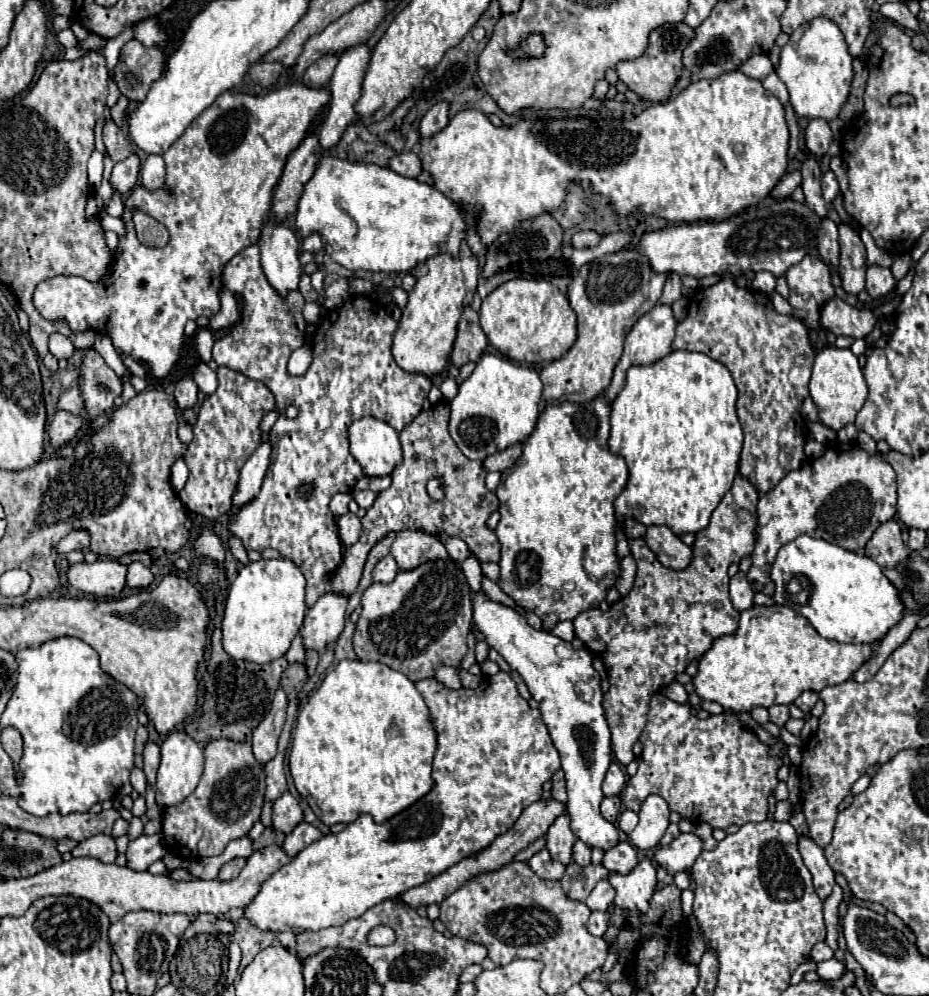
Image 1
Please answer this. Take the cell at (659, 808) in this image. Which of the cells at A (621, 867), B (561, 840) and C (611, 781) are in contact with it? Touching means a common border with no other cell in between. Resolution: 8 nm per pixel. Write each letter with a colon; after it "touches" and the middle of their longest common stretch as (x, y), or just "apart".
A: touches (631, 844)
B: apart
C: apart

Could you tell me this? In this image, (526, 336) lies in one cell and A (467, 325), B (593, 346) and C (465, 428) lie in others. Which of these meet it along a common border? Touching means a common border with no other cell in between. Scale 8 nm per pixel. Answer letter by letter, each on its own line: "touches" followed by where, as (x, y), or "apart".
A: touches (482, 329)
B: touches (569, 348)
C: touches (512, 359)

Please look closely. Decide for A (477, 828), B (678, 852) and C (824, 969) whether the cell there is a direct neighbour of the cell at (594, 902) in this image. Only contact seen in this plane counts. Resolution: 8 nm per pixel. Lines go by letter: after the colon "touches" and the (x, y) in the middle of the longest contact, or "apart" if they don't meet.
A: apart
B: apart
C: apart

